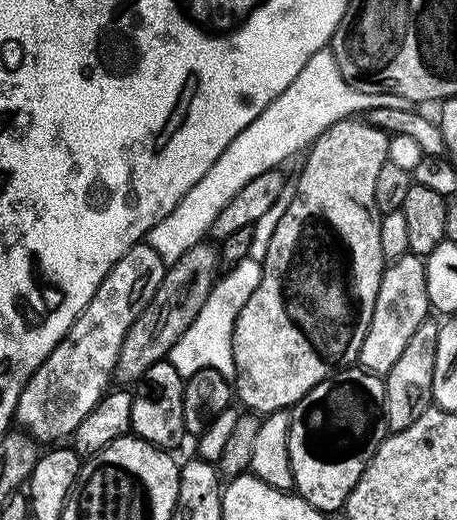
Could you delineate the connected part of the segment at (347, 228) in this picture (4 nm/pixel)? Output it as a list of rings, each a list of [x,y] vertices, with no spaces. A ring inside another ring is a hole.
[[[351,117],[336,121],[320,138],[315,139],[310,144],[304,169],[297,172],[296,175],[298,179],[296,197],[293,198],[292,205],[285,210],[284,217],[277,222],[276,231],[272,234],[272,241],[269,242],[268,255],[264,257],[261,263],[262,280],[260,285],[256,285],[256,293],[252,293],[252,297],[248,297],[244,309],[240,309],[240,313],[234,322],[232,387],[236,392],[237,402],[247,412],[257,413],[259,416],[265,417],[273,411],[285,411],[301,401],[304,393],[308,393],[313,387],[320,385],[320,381],[324,381],[335,371],[357,364],[360,345],[364,345],[364,333],[368,333],[370,328],[372,309],[376,305],[376,293],[380,289],[384,270],[384,260],[380,249],[380,215],[375,208],[374,194],[376,193],[376,177],[379,176],[380,167],[387,161],[386,150],[389,144],[390,140],[386,132],[367,123],[365,118],[362,117]]]

